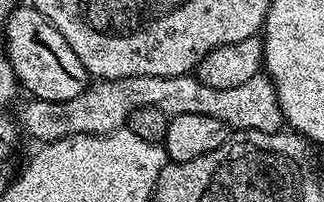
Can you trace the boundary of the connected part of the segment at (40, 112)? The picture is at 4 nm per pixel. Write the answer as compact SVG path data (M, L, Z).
M192 73L174 77L122 77L89 82L88 88L70 101L55 103L29 98L27 102L20 107L18 123L23 134L25 131L30 138L40 139L41 144L71 135L108 135L111 131L121 130L130 113L143 107L162 109L162 113L170 117L182 113L218 117L218 121L238 131L274 133L285 126L276 87L264 73L250 77L250 81L235 89L210 89L210 85L202 85Z

